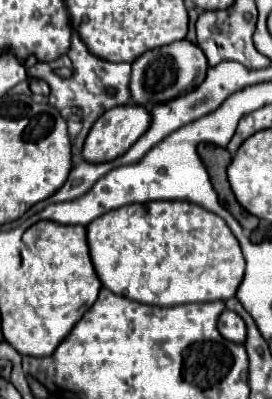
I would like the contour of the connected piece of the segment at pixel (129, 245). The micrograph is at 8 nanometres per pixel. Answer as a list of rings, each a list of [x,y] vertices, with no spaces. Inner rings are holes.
[[[192,202],[130,204],[110,210],[86,228],[98,278],[128,300],[154,306],[228,300],[244,278],[244,256],[226,222]]]

